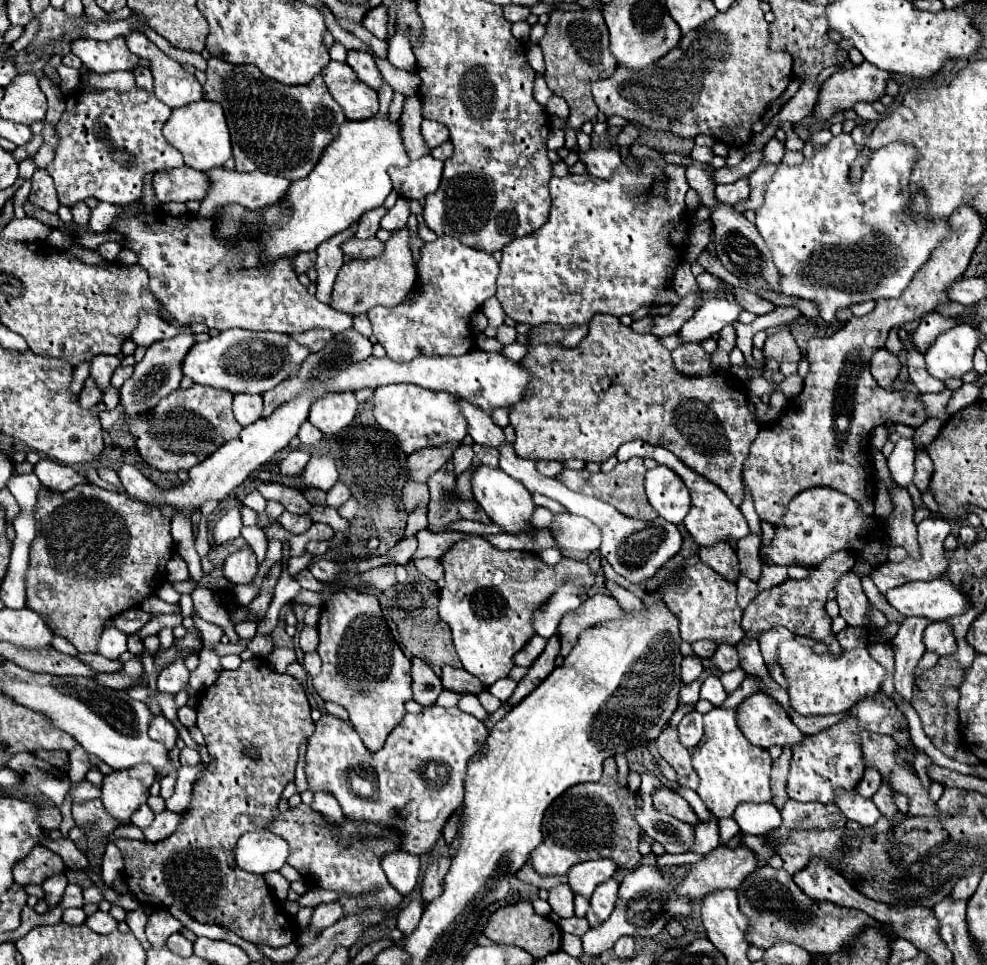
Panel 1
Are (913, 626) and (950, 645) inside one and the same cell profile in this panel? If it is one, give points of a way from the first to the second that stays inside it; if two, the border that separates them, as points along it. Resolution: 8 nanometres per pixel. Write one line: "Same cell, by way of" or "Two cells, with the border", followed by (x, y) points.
Two cells, with the border (927, 650), (926, 646), (924, 645), (923, 638), (924, 631), (928, 628), (928, 625), (930, 625), (931, 622)

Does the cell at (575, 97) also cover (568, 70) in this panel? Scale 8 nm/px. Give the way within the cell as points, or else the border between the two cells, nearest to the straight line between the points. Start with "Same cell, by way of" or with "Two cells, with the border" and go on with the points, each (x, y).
Same cell, by way of (571, 84)

